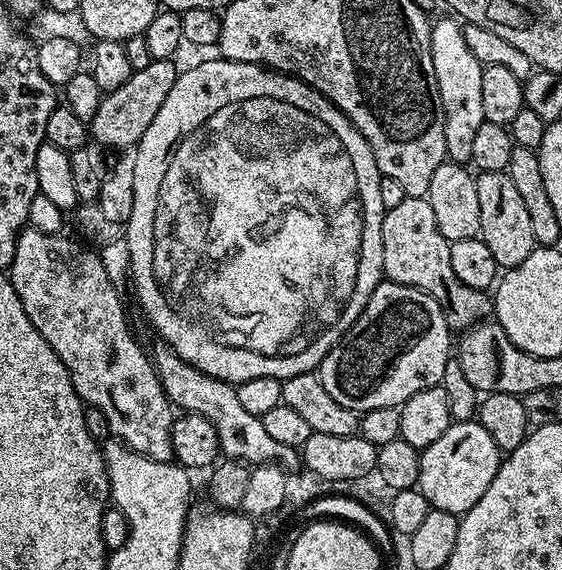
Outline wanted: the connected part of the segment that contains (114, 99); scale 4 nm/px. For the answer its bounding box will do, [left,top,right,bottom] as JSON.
[90,61,178,149]

